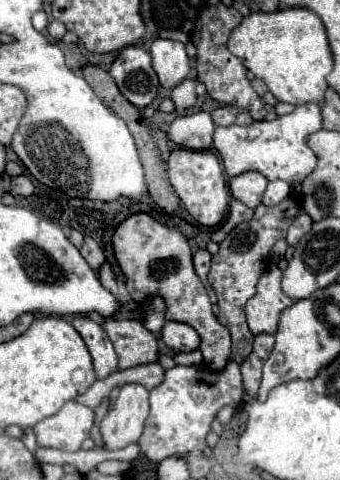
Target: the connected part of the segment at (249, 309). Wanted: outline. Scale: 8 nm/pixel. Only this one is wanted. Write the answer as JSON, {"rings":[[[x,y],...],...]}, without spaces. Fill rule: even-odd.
{"rings":[[[276,264],[268,266],[256,286],[256,296],[246,302],[246,318],[254,336],[262,332],[274,334],[278,330],[280,312],[292,304],[292,300],[282,292],[280,280],[282,270]]]}

